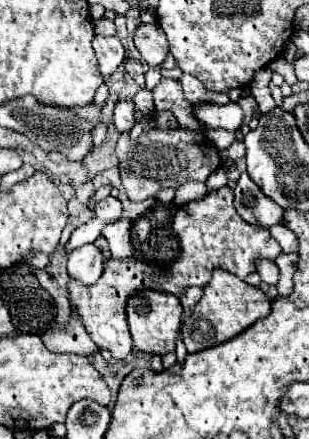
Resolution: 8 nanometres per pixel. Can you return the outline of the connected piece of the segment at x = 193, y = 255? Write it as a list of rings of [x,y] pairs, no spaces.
[[[223,186],[221,190],[209,192],[203,200],[189,202],[177,210],[172,219],[172,229],[177,234],[183,256],[179,256],[175,262],[159,266],[137,260],[109,260],[103,276],[95,284],[85,286],[75,280],[69,282],[69,302],[79,314],[87,334],[99,348],[109,348],[117,360],[125,360],[129,356],[133,346],[125,318],[125,302],[135,290],[153,288],[181,296],[189,286],[203,288],[211,280],[215,268],[223,268],[243,280],[247,274],[255,272],[259,260],[275,260],[281,254],[279,242],[269,234],[269,230],[251,226],[239,218],[233,200],[233,190]]]

